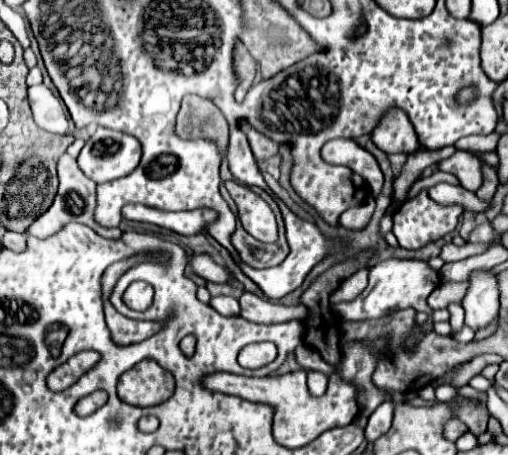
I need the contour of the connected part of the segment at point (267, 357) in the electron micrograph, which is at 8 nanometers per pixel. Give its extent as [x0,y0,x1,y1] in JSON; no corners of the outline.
[238,342,276,368]

